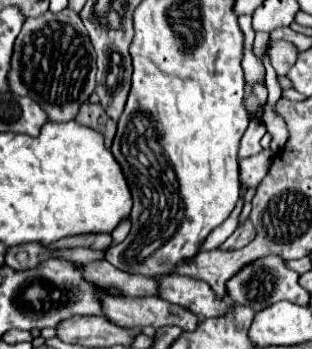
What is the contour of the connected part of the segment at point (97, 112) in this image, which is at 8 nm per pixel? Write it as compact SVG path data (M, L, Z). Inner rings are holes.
M84 102L76 114L76 122L82 124L82 126L88 126L100 134L104 134L106 138L106 146L110 148L112 140L114 140L114 134L116 134L116 122L112 122L100 104L90 104L90 102Z

